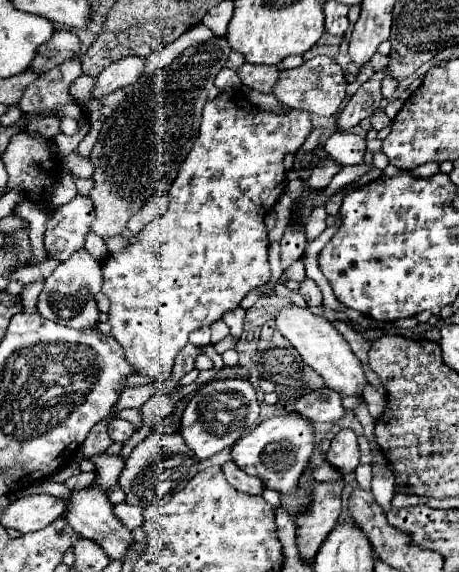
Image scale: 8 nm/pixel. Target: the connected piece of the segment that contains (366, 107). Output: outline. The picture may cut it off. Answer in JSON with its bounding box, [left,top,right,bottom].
[338,67,388,129]

